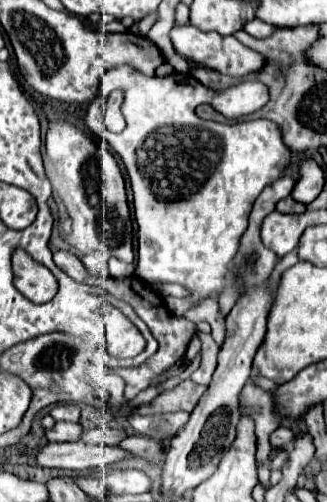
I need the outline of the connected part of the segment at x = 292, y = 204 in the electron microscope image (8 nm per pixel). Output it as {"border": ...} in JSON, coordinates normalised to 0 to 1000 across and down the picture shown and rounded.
{"border":[[[875,392],[875,396],[850,400],[844,416],[850,416],[850,420],[862,420],[862,424],[924,424],[924,420],[936,420],[936,408],[930,408],[930,404],[899,400],[893,392]]]}

